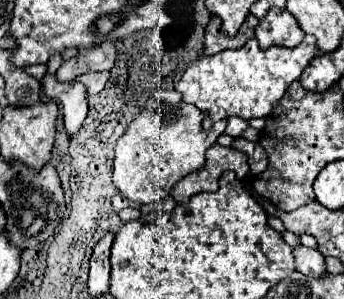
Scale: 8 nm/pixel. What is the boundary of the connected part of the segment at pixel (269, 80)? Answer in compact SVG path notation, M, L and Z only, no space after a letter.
M309 34L295 48L271 46L267 50L261 50L257 46L257 40L249 40L239 50L221 50L213 56L199 56L183 72L175 90L183 94L183 102L195 104L199 110L207 112L205 124L213 124L229 116L239 116L243 120L265 118L271 112L271 108L275 108L287 86L299 80L301 72L315 56L315 36Z

